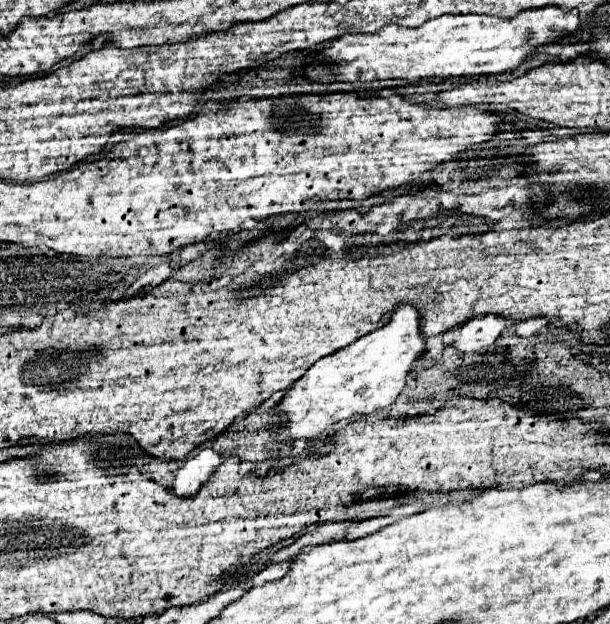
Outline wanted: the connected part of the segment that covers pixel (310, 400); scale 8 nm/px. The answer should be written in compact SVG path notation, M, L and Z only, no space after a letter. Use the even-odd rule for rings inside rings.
M400 305L384 327L316 361L280 401L280 409L286 415L288 439L318 439L328 425L340 419L392 405L404 389L414 361L424 353L424 347L426 337L420 331L420 311L414 305Z

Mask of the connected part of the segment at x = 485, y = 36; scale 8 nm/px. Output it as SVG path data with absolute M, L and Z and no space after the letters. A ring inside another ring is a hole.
M556 5L540 7L540 9L526 9L520 11L512 19L492 17L492 15L444 15L436 19L428 19L422 27L398 27L388 25L378 33L344 33L342 37L334 39L326 47L320 49L320 57L316 59L316 67L306 69L306 77L320 83L330 81L374 81L374 79L408 79L420 81L426 77L460 77L460 75L490 75L490 73L504 73L516 69L524 63L530 55L534 55L542 45L558 41L566 35L574 35L580 29L580 15L578 9L560 9ZM324 63L332 63L338 67L328 69Z

